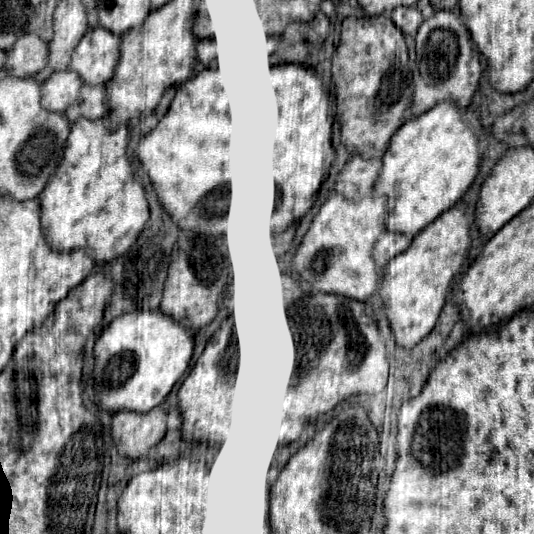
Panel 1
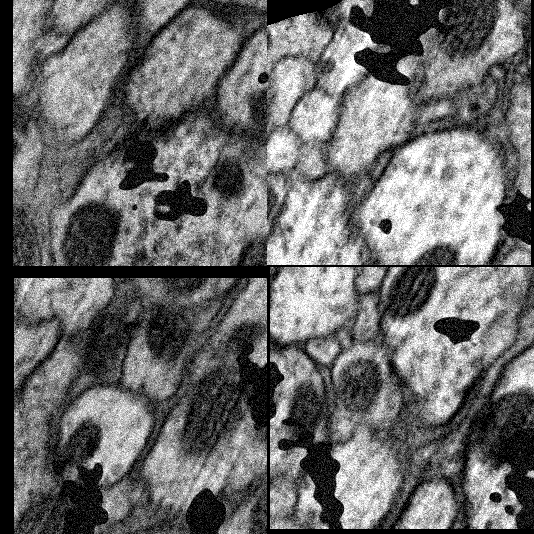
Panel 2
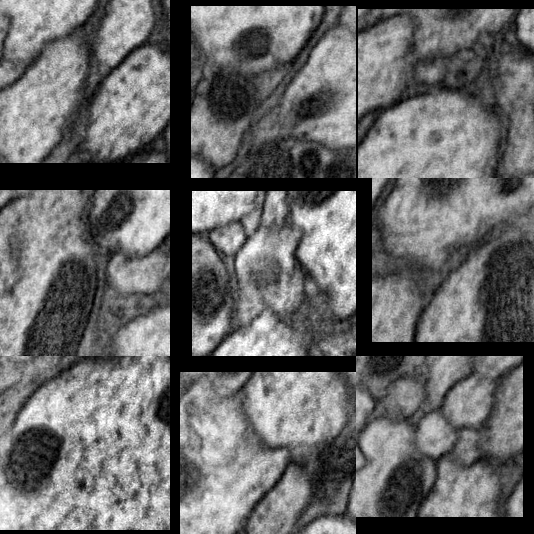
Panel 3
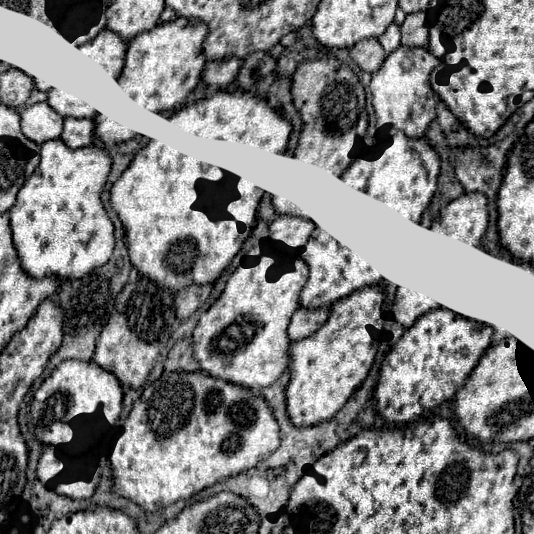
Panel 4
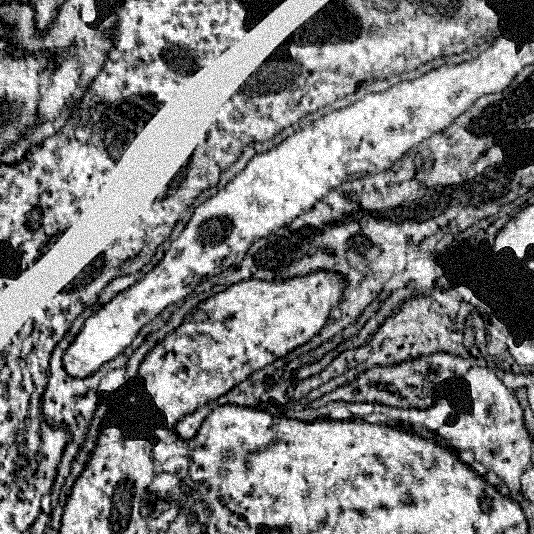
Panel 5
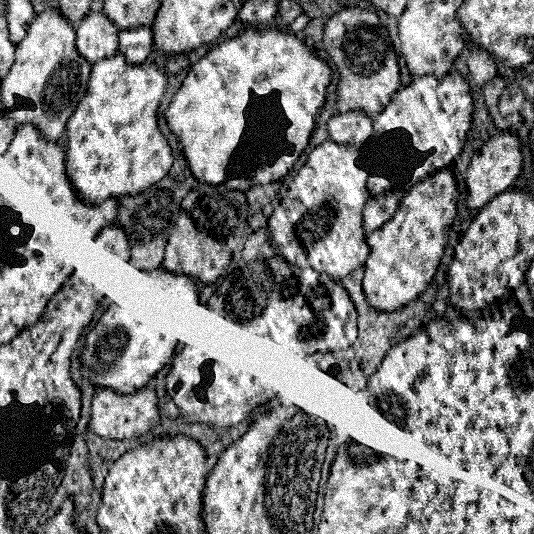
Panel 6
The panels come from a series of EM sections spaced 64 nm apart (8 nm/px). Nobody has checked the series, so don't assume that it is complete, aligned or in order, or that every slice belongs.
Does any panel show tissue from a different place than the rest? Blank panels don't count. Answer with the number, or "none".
5

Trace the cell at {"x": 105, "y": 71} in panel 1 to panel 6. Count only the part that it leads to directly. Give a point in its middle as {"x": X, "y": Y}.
{"x": 136, "y": 4}

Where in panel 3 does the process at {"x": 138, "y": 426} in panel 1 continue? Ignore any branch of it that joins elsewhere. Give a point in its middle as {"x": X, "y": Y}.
{"x": 129, "y": 275}

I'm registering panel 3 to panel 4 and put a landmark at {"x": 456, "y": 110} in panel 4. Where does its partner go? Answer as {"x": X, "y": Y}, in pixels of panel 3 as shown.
{"x": 324, "y": 279}

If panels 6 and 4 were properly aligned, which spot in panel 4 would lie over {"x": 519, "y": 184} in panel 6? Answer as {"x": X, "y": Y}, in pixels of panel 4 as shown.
{"x": 487, "y": 244}

